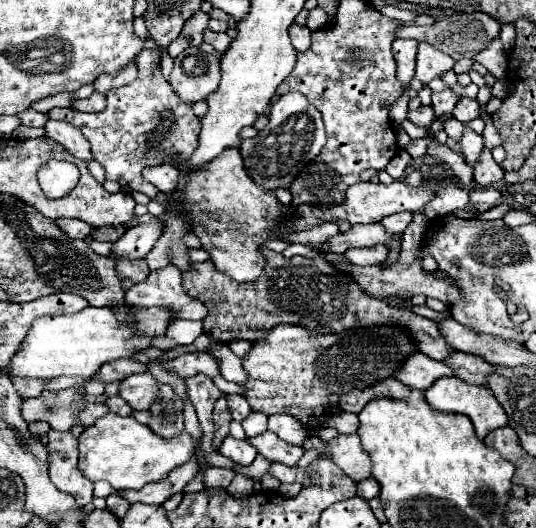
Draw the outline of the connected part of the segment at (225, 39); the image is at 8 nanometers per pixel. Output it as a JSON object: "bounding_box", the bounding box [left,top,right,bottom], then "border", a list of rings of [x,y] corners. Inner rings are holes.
{"bounding_box":[203,28,231,56],"border":[[[207,28],[207,32],[203,32],[203,34],[205,34],[203,40],[209,42],[209,44],[217,50],[219,56],[221,56],[221,54],[229,48],[229,44],[231,44],[231,38],[229,38],[227,34],[217,34],[217,32],[211,32],[209,28]]]}

